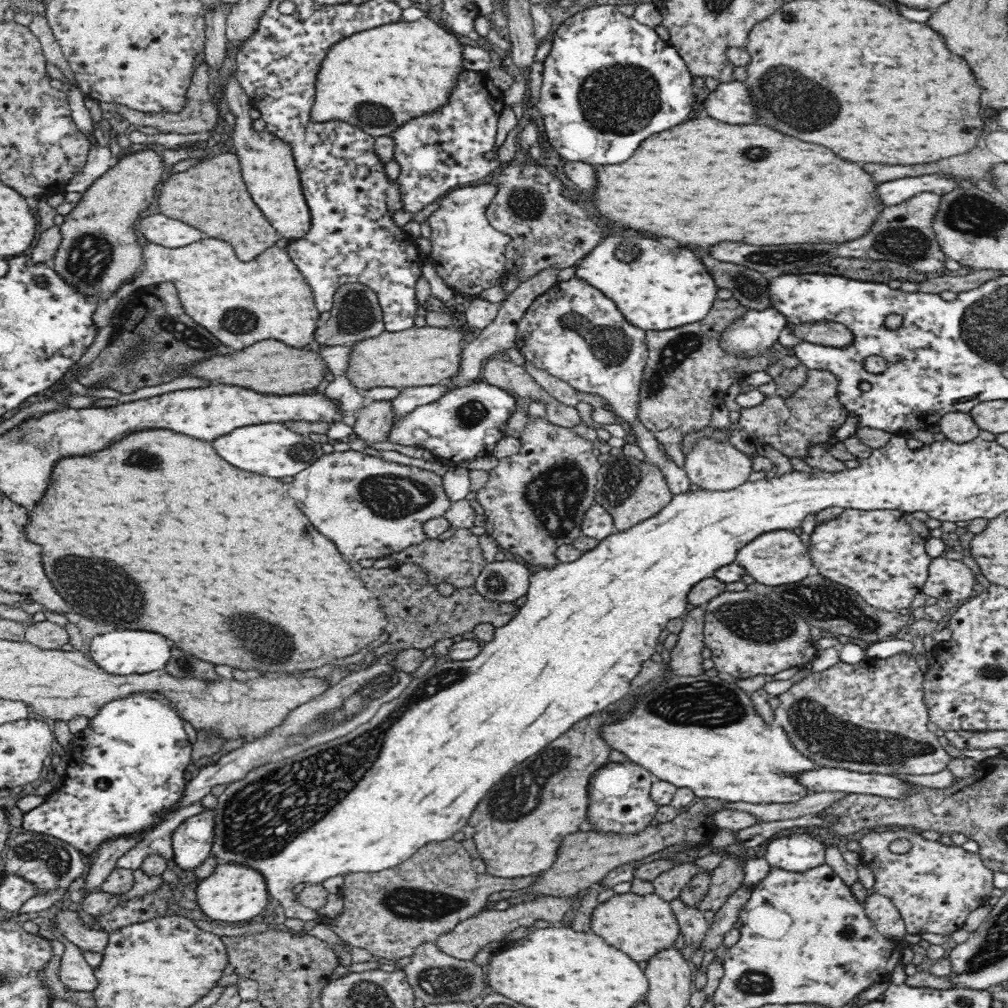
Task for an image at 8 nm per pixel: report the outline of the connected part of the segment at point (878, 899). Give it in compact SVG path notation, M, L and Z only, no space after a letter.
M873 893L862 903L867 917L874 922L881 935L898 942L906 936L906 927L901 914L888 897Z

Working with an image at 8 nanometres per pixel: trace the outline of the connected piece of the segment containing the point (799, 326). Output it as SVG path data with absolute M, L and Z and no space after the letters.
M840 322L788 323L790 335L803 342L819 343L822 346L845 347L852 344L854 335Z

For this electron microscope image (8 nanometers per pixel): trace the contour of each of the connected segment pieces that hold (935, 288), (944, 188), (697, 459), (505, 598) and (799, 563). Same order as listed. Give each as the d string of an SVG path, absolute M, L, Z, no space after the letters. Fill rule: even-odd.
M980 269L954 273L918 284L918 292L940 295L944 291L952 291L960 294L968 290L974 290L980 284L984 284L992 278L998 278L1000 275L1000 272L994 270Z
M927 174L919 177L910 175L880 183L875 188L877 190L875 195L879 206L885 209L889 206L900 204L903 200L919 192L932 191L941 195L953 188L964 186L974 187L966 182L958 185L958 183L954 183L950 179L941 179L937 174Z
M704 438L694 446L694 449L685 457L685 471L691 484L700 486L702 490L728 491L738 488L748 482L751 472L750 458L738 451L731 444L712 442L711 438Z
M508 556L504 561L486 563L474 587L484 600L513 604L527 593L532 573L529 566Z
M788 529L769 530L758 534L756 539L736 551L734 562L741 566L754 582L764 586L791 585L804 580L814 572L804 542L798 534Z

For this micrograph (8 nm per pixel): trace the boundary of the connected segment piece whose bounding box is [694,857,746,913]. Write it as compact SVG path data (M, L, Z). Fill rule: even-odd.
M723 857L716 868L711 870L711 884L705 897L695 902L695 908L700 912L716 912L727 901L727 898L742 887L742 872L739 862L746 857L733 859Z

